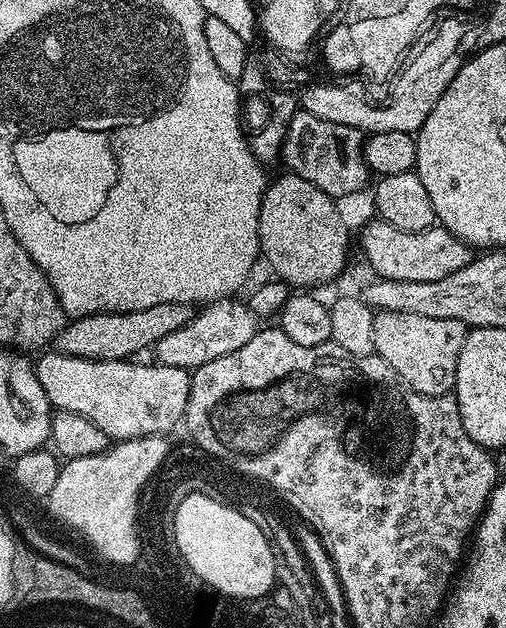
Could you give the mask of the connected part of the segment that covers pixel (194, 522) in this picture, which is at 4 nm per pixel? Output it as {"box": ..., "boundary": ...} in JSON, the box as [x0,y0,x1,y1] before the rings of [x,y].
{"box":[174,492,276,599],"boundary":[[[195,492],[192,495],[188,495],[180,503],[180,507],[174,514],[177,516],[178,521],[177,537],[180,542],[180,552],[186,553],[186,558],[188,558],[188,567],[193,567],[196,571],[196,575],[201,575],[201,577],[208,578],[213,585],[218,585],[218,588],[225,591],[225,593],[250,593],[255,599],[265,598],[267,594],[275,588],[276,578],[274,576],[272,547],[269,546],[269,539],[264,531],[261,530],[261,527],[253,523],[253,518],[245,518],[240,511],[234,509],[230,505],[226,505],[225,502],[217,497],[207,496],[205,492]]]}

